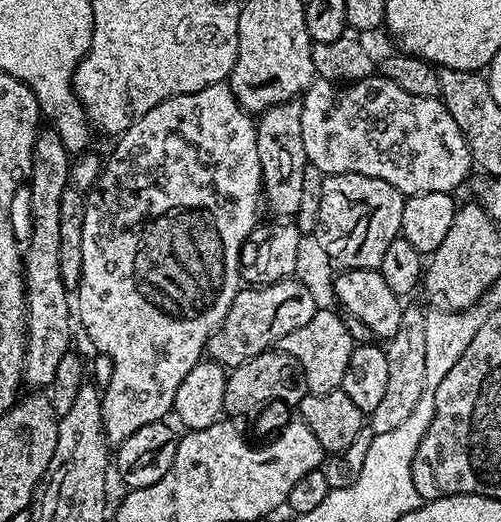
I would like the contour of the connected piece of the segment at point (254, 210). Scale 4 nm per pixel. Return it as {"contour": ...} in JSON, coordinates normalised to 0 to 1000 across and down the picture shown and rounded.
{"contour":[[[443,155],[443,157],[427,157],[427,159],[425,159],[425,161],[417,161],[417,163],[415,163],[415,165],[411,165],[411,167],[409,167],[409,169],[401,169],[401,170],[399,170],[399,172],[395,172],[395,174],[393,174],[393,178],[389,178],[389,180],[363,180],[363,182],[361,182],[361,184],[345,184],[345,186],[343,186],[343,188],[339,188],[339,190],[337,190],[337,192],[329,192],[329,193],[327,193],[327,195],[323,195],[323,197],[321,197],[321,199],[313,199],[313,207],[297,207],[297,215],[289,215],[289,222],[281,222],[281,224],[279,224],[279,226],[277,226],[277,228],[273,228],[273,230],[271,230],[271,232],[269,232],[269,236],[267,236],[267,238],[265,238],[265,239],[261,239],[261,243],[257,243],[257,245],[255,245],[255,247],[253,247],[253,251],[250,251],[250,253],[248,253],[248,255],[246,255],[246,257],[240,257],[240,259],[236,259],[236,264],[234,264],[234,270],[232,270],[232,272],[238,272],[238,274],[234,274],[234,276],[232,276],[232,280],[230,280],[230,282],[226,282],[226,284],[224,284],[224,287],[222,287],[222,297],[218,297],[218,299],[216,299],[216,303],[210,303],[210,308],[208,308],[208,310],[206,310],[206,312],[204,312],[204,318],[202,318],[202,324],[200,324],[200,330],[198,330],[198,341],[196,341],[196,345],[192,345],[192,349],[190,349],[190,352],[188,352],[188,356],[184,356],[184,358],[182,358],[182,362],[180,362],[180,366],[178,366],[178,370],[176,370],[176,372],[174,372],[174,374],[172,374],[172,379],[170,379],[170,385],[172,385],[172,391],[174,391],[174,397],[172,397],[172,398],[170,398],[170,421],[168,421],[168,423],[166,423],[166,450],[164,450],[164,452],[162,452],[162,525],[160,525],[160,529],[158,529],[158,552],[156,552],[156,557],[154,557],[154,569],[158,569],[158,594],[156,594],[156,586],[154,586],[154,617],[156,617],[156,623],[158,623],[158,617],[160,617],[160,621],[162,621],[162,623],[166,623],[166,632],[168,632],[168,636],[170,636],[170,638],[174,638],[174,648],[176,648],[176,651],[178,651],[178,653],[182,653],[182,655],[184,655],[184,659],[186,659],[186,661],[190,661],[190,663],[192,663],[192,667],[194,667],[194,669],[198,669],[198,670],[200,670],[200,674],[202,674],[202,676],[206,676],[206,678],[208,678],[208,682],[210,682],[210,684],[214,684],[214,686],[216,686],[216,690],[218,690],[218,692],[222,692],[222,726],[218,726],[218,728],[216,728],[216,732],[214,732],[214,749],[212,749],[212,747],[210,747],[210,745],[208,745],[208,747],[206,747],[206,749],[204,749],[204,755],[202,755],[202,761],[204,761],[204,766],[206,766],[206,824],[208,824],[208,826],[210,826],[210,830],[214,830],[214,843],[216,843],[216,849],[222,849],[222,851],[236,851],[236,849],[240,849],[240,847],[246,847],[246,845],[250,845],[250,841],[251,841],[251,839],[255,839],[255,837],[257,837],[257,835],[265,835],[265,828],[273,828],[273,820],[281,820],[281,818],[283,818],[283,816],[287,816],[287,814],[289,814],[289,812],[305,812],[305,810],[307,810],[307,808],[321,808],[321,807],[327,807],[327,803],[331,803],[331,801],[333,801],[333,799],[335,799],[335,797],[333,797],[333,795],[331,795],[331,793],[335,793],[335,795],[339,795],[339,793],[341,793],[341,791],[343,791],[343,785],[345,785],[345,780],[347,780],[347,774],[349,774],[349,761],[351,761],[351,759],[353,759],[353,743],[361,743],[361,728],[369,728],[369,720],[377,720],[377,713],[379,713],[379,711],[381,711],[381,709],[383,709],[383,705],[385,705],[385,703],[387,703],[387,701],[391,701],[391,699],[393,699],[393,695],[395,695],[395,693],[397,693],[397,692],[401,692],[401,688],[403,688],[403,686],[405,686],[405,684],[407,684],[407,678],[409,678],[409,672],[411,672],[411,670],[413,670],[413,653],[417,653],[417,649],[421,649],[421,642],[423,642],[423,640],[427,640],[427,638],[429,638],[429,634],[431,634],[431,632],[435,632],[435,630],[437,630],[437,626],[439,626],[439,625],[443,625],[443,621],[445,621],[445,615],[447,615],[447,613],[449,613],[449,598],[457,598],[457,582],[465,582],[465,567],[467,567],[467,565],[469,565],[469,561],[471,561],[471,559],[475,559],[475,556],[477,556],[477,554],[481,554],[481,500],[479,500],[479,502],[477,502],[477,485],[481,485],[481,483],[483,483],[483,479],[485,479],[485,469],[489,469],[489,467],[491,467],[491,464],[493,464],[493,454],[497,454],[497,452],[499,452],[499,448],[501,448],[501,439],[505,439],[505,437],[507,437],[507,433],[509,433],[509,423],[513,423],[513,421],[515,421],[515,418],[517,418],[517,387],[519,387],[519,395],[521,395],[521,381],[523,381],[523,379],[525,379],[525,377],[527,377],[527,372],[529,372],[529,370],[527,370],[527,366],[525,366],[525,331],[523,331],[523,330],[521,330],[521,307],[519,307],[519,305],[517,305],[517,301],[515,301],[515,299],[513,299],[513,253],[511,253],[511,251],[509,251],[509,243],[511,243],[511,236],[509,236],[509,234],[507,234],[507,232],[505,232],[505,226],[503,226],[503,220],[501,220],[501,218],[499,218],[499,216],[495,216],[495,213],[491,213],[491,211],[487,211],[487,209],[485,209],[485,201],[483,201],[483,199],[481,199],[481,197],[479,197],[479,195],[475,195],[475,192],[471,192],[471,190],[469,190],[469,178],[467,178],[467,176],[463,176],[463,174],[461,174],[461,169],[459,169],[459,163],[455,163],[455,159],[453,159],[453,157],[451,157],[451,155]]]}

